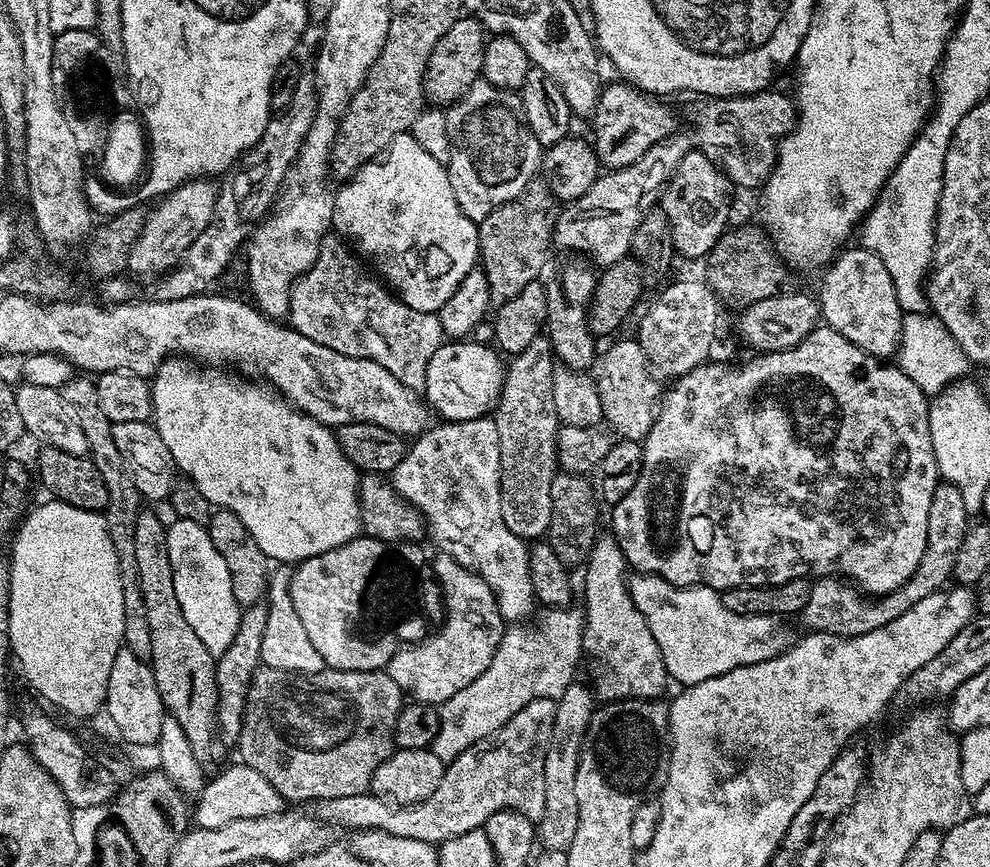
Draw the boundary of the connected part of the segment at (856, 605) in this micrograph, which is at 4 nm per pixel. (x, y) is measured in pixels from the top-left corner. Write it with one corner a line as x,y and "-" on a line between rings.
937,483
934,499
930,502
930,522
926,526
926,550
922,554
922,562
918,562
918,570
914,570
911,578
888,596
868,599
851,583
836,576
817,579
808,589
808,601
802,613
805,629
832,632
835,636
857,636
878,630
886,626
886,622
894,622
894,618
906,614
910,606
922,602
922,598
930,598
930,594
941,591
952,580
956,555
960,552
969,526
970,514
966,510
966,502
962,502
960,491
953,484

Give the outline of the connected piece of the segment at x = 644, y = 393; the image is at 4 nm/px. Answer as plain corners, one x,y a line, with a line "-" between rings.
629,338
629,340
620,340
617,344
610,345
605,352
603,349
598,360
598,367
594,372
594,379
602,402
604,420
606,424
609,424
607,427
617,437
643,441
650,426
656,420
662,387
660,388
661,381
654,375
640,341

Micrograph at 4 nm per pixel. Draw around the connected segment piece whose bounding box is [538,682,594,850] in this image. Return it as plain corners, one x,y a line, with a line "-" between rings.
579,682
566,686
565,693
556,700
554,730
550,734
544,759
546,810
538,822
538,840
545,849
567,850
574,838
574,830
578,830
578,797
574,785
578,779
578,758
582,750
582,742
594,711
592,700
594,701
593,689

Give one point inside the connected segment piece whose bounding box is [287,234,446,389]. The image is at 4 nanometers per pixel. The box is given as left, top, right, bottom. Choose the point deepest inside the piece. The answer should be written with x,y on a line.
337,302

